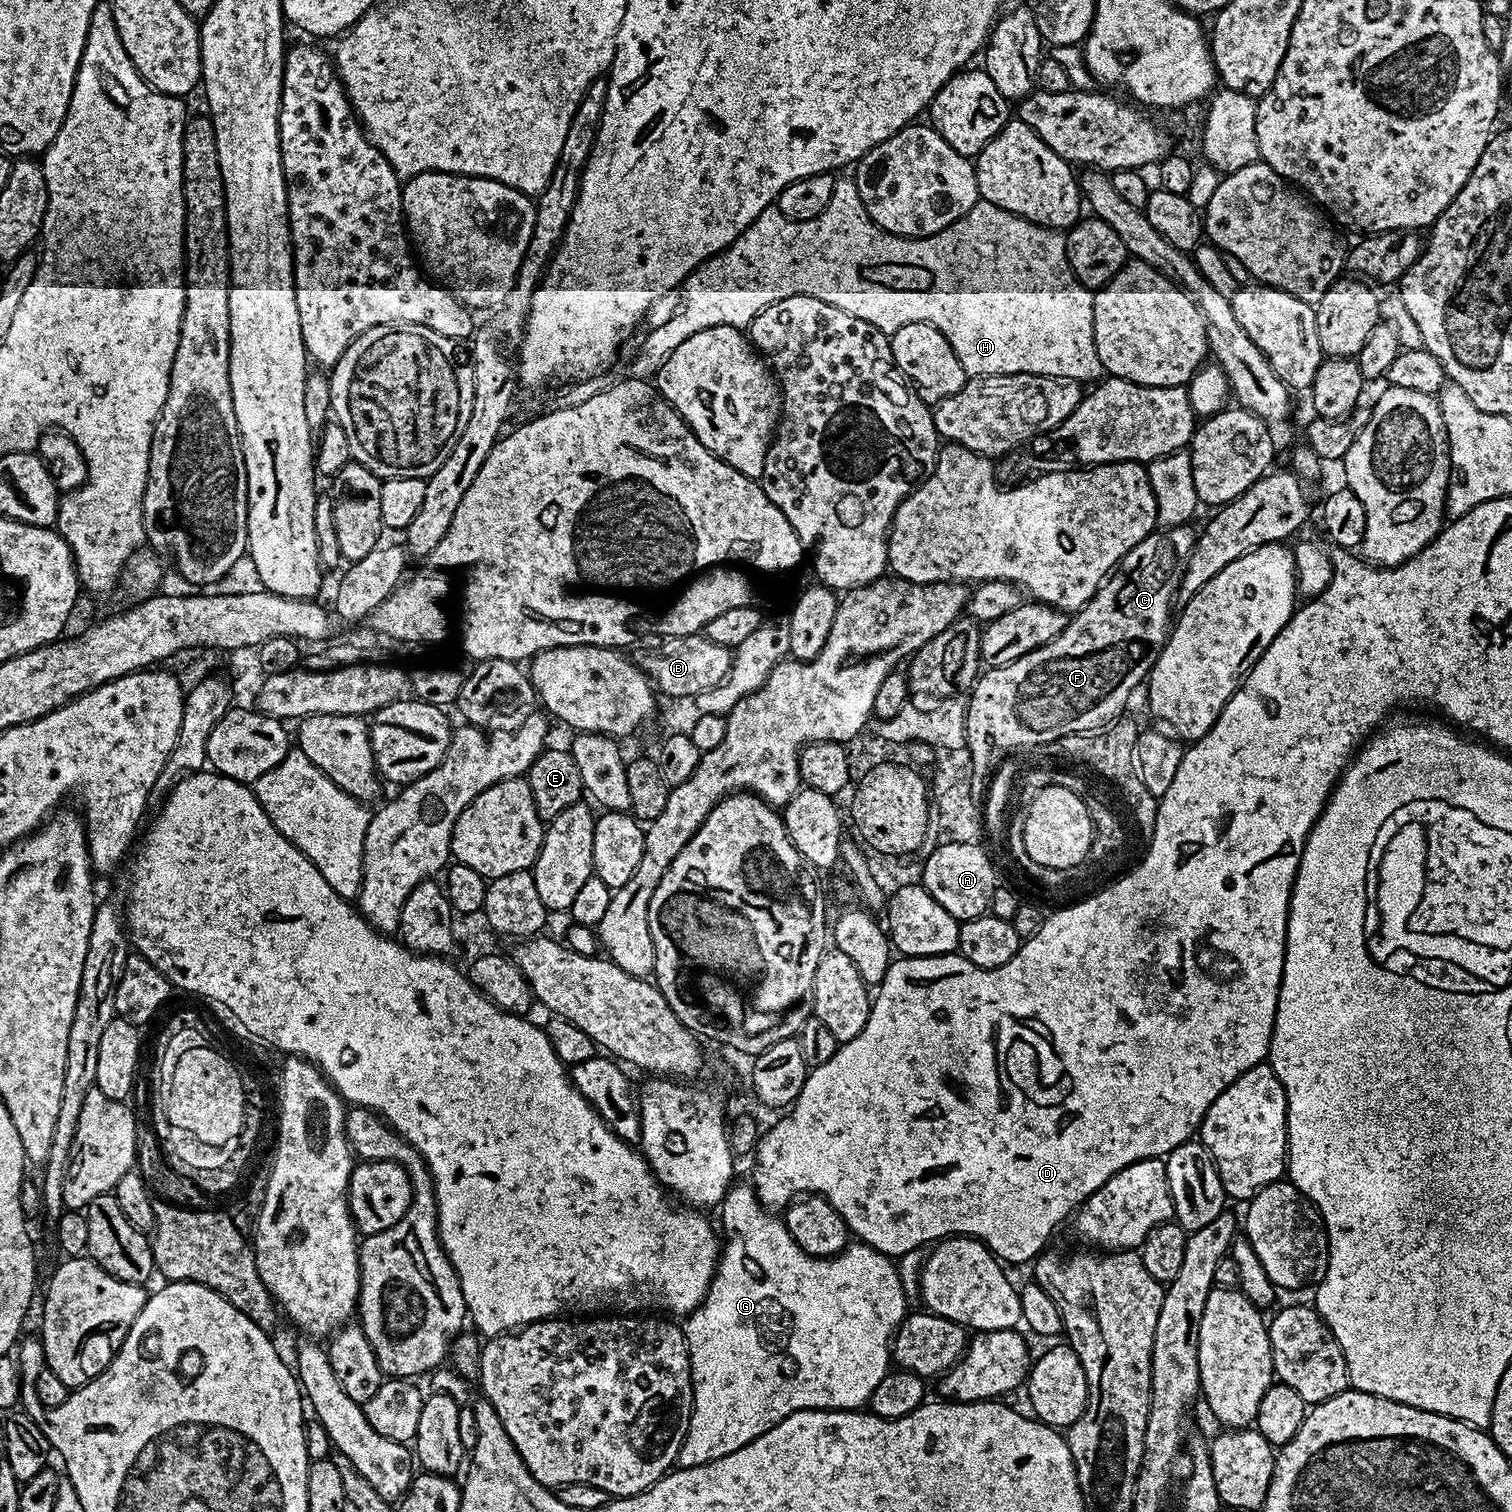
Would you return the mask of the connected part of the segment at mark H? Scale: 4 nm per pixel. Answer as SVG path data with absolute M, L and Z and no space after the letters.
M843 178L837 179L836 189L830 198L830 206L818 218L809 220L787 220L780 209L773 206L762 210L762 214L757 218L744 233L734 241L733 244L724 252L719 252L712 256L706 263L700 265L695 272L688 275L688 279L682 285L682 307L677 311L676 317L662 327L653 329L648 335L640 350L640 354L635 358L630 366L629 375L633 379L651 379L659 372L664 365L666 358L669 357L675 349L686 342L686 338L693 337L707 328L717 328L718 326L734 326L741 330L747 329L752 323L752 319L766 306L774 302L782 302L782 298L791 296L809 296L818 298L830 306L838 306L838 310L846 310L854 318L862 318L862 322L870 322L878 330L886 333L897 332L902 326L922 322L923 324L932 324L950 342L954 354L958 354L958 362L962 362L965 377L974 376L1009 376L1010 374L1038 374L1039 376L1061 376L1067 380L1079 380L1081 382L1096 382L1101 379L1096 372L1096 363L1099 362L1098 350L1094 342L1094 306L1092 305L1093 293L1085 284L1080 284L1076 280L1076 275L1072 272L1072 267L1066 254L1065 233L1055 228L1043 228L1041 224L1031 224L1028 220L1023 220L1013 212L1002 210L994 206L989 200L977 200L972 209L966 213L960 220L954 221L948 228L943 228L938 234L933 236L921 236L919 238L909 238L907 236L891 236L884 232L866 214L866 206L862 202L862 194L858 194L858 186L855 179Z

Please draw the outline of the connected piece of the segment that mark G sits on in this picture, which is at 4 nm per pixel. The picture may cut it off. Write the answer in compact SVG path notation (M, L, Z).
M733 1183L728 1193L718 1205L720 1220L728 1231L722 1240L720 1260L716 1264L716 1273L710 1282L704 1300L693 1311L689 1312L683 1321L684 1342L688 1346L688 1361L692 1367L692 1413L688 1419L688 1429L684 1435L682 1446L676 1455L676 1464L681 1468L702 1466L706 1462L714 1462L718 1458L726 1458L726 1454L734 1454L734 1450L742 1450L754 1438L766 1434L778 1422L782 1422L790 1414L805 1412L807 1408L821 1410L860 1410L871 1401L874 1390L882 1382L882 1378L890 1371L892 1358L892 1338L896 1334L896 1327L903 1322L906 1315L904 1299L906 1293L900 1282L900 1271L894 1263L893 1257L883 1256L863 1242L849 1243L848 1247L838 1256L817 1258L806 1254L798 1242L788 1233L788 1227L783 1219L776 1220L771 1211L765 1210L756 1197L755 1187L751 1183Z

